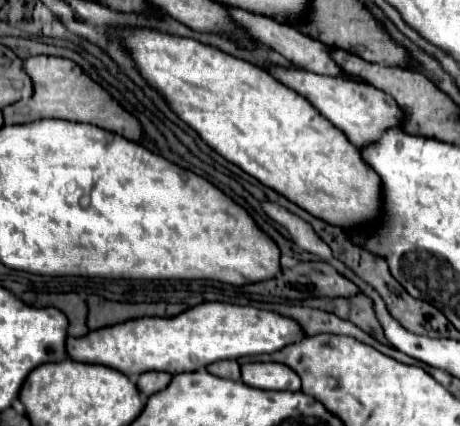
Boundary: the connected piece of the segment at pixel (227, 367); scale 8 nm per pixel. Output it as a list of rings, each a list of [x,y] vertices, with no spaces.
[[[229,359],[229,361],[217,361],[213,365],[207,365],[207,371],[217,375],[217,377],[223,377],[223,379],[231,379],[231,381],[239,381],[241,379],[241,373],[239,373],[239,363]]]

